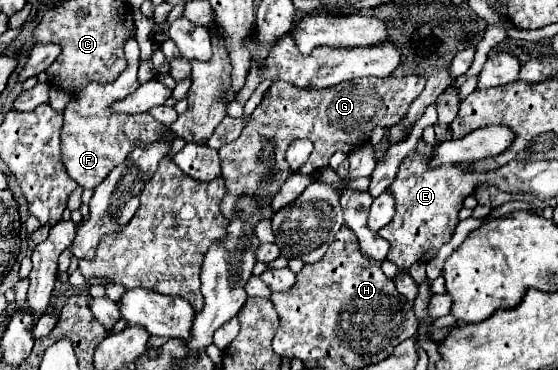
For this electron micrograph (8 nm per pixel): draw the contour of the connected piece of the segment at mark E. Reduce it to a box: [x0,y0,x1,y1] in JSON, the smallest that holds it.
[378,140,486,270]

